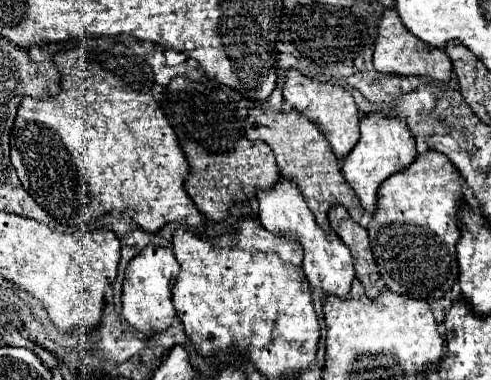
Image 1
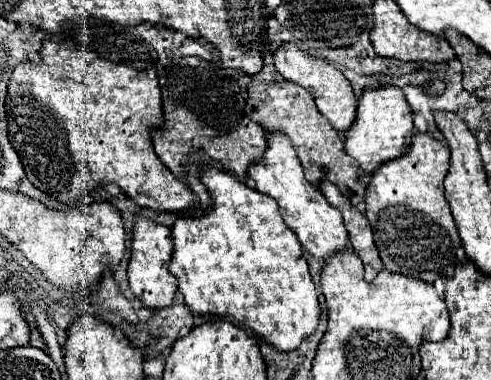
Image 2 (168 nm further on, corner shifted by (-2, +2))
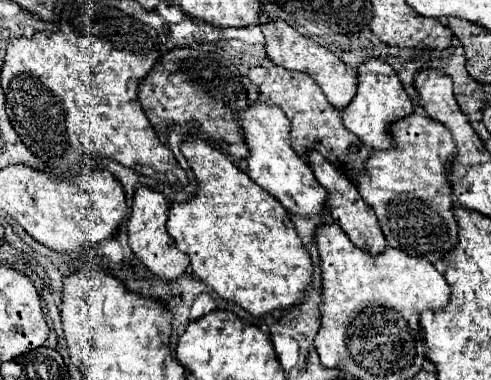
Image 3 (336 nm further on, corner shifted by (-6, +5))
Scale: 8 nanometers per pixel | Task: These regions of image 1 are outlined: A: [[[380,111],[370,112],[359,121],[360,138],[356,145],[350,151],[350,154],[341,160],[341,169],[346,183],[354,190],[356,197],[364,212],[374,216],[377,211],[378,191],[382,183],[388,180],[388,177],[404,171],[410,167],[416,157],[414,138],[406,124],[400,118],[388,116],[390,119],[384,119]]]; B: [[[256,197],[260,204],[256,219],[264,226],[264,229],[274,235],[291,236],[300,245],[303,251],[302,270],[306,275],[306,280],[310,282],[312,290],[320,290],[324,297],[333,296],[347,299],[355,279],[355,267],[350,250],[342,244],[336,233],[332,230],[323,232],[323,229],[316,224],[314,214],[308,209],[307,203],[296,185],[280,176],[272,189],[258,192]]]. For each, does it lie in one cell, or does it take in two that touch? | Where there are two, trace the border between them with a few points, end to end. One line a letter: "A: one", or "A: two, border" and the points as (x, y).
A: one
B: one

